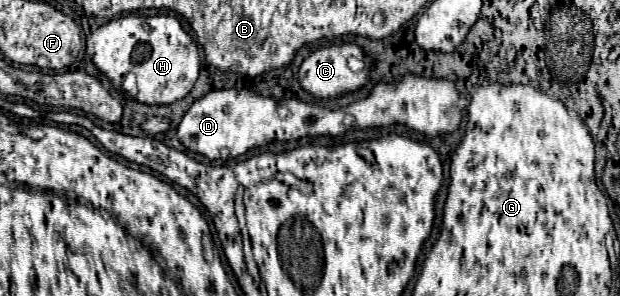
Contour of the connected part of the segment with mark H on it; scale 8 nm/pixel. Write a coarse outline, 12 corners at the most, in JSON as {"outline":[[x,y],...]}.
{"outline":[[119,16],[87,38],[135,100],[185,98],[199,48],[173,16]]}

